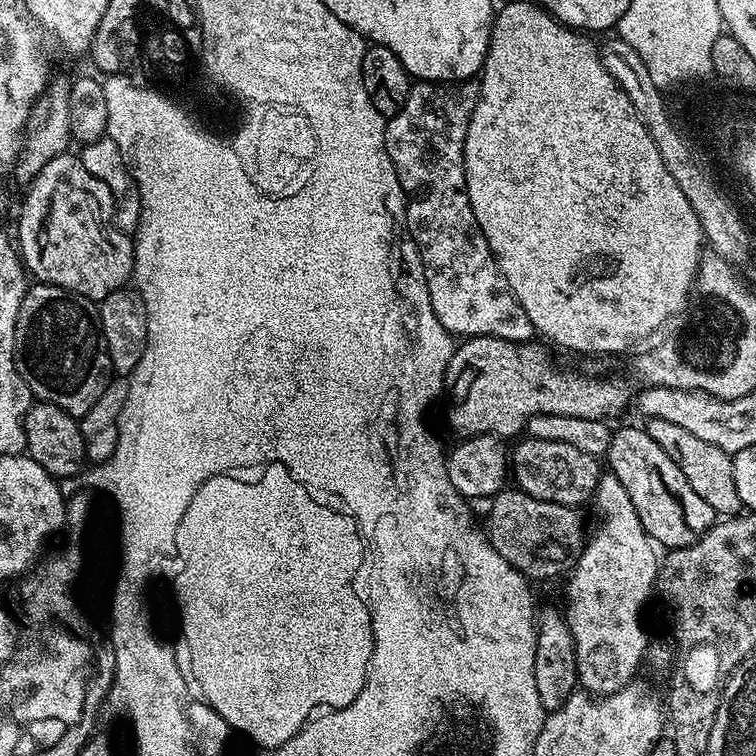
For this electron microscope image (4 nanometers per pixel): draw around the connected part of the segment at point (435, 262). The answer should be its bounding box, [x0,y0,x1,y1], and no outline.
[384,79,537,344]

